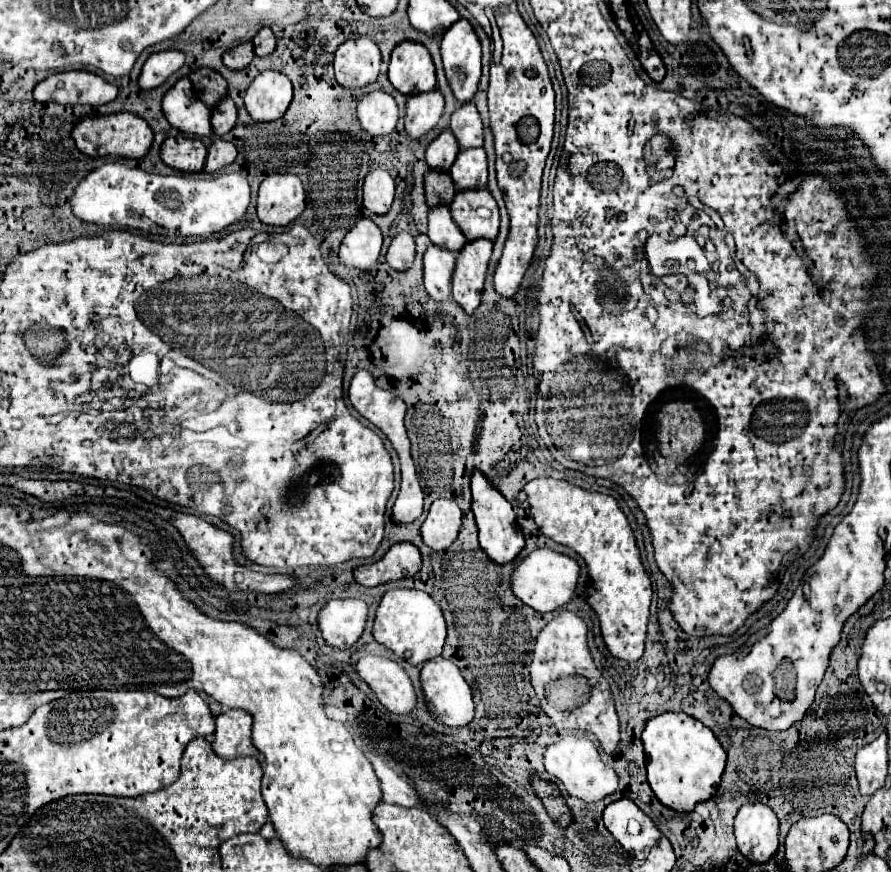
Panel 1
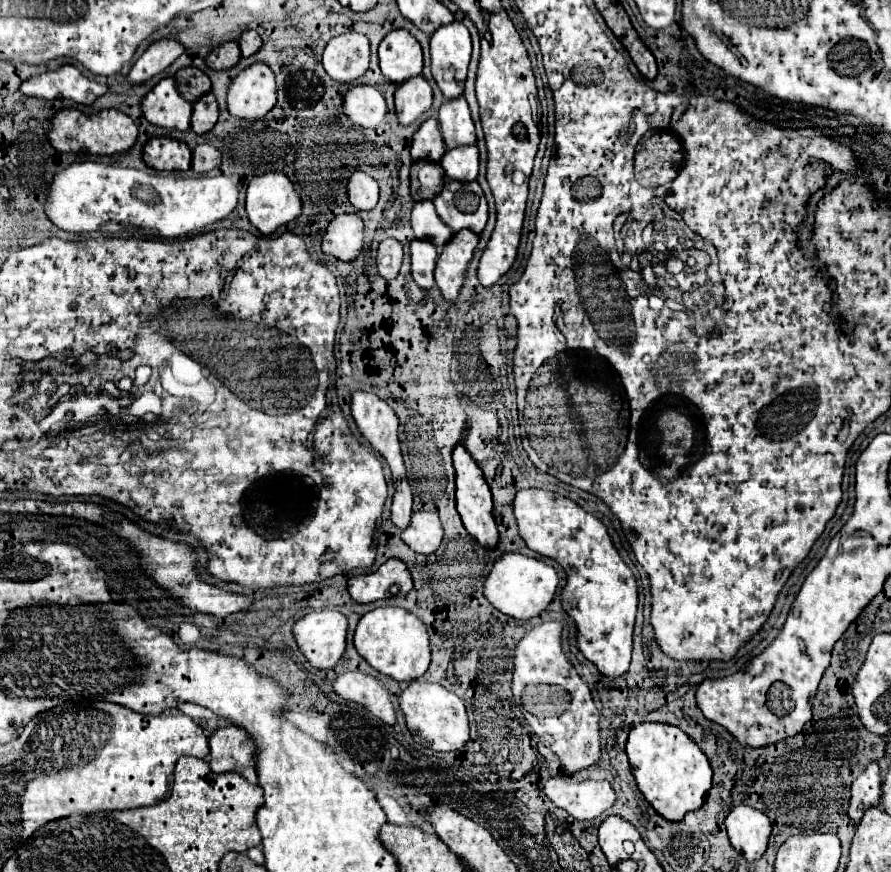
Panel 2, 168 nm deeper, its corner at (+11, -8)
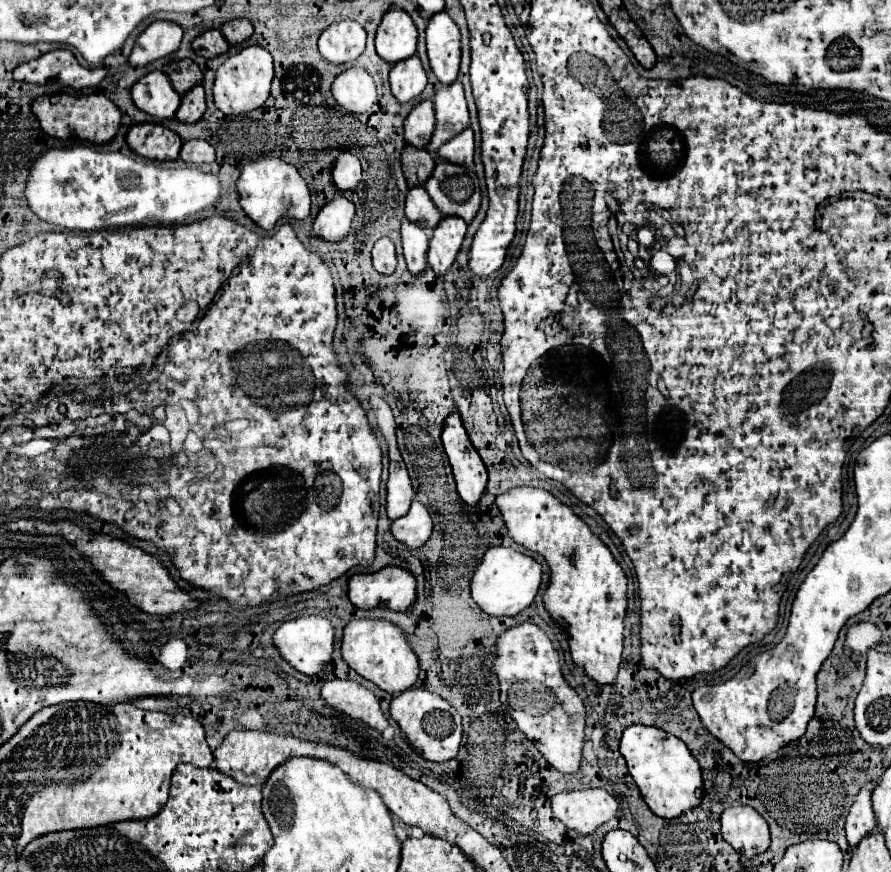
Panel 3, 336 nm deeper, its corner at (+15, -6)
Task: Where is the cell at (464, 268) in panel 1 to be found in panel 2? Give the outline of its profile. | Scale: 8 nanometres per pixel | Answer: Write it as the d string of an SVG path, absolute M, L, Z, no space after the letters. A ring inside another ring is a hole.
M458 230L444 244L438 262L436 262L436 284L442 290L442 296L450 302L456 300L460 286L464 282L466 266L472 260L474 248L478 244L478 236L472 230Z

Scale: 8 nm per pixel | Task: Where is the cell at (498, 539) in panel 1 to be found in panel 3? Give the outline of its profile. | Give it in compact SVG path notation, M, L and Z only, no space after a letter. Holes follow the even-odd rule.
M460 414L448 416L442 430L442 444L448 454L448 460L454 470L454 480L458 488L458 496L464 504L476 506L486 492L486 466L474 450Z

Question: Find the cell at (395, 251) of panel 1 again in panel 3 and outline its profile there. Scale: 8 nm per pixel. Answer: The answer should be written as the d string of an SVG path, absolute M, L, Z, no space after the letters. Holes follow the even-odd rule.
M380 238L372 248L372 262L380 274L392 274L396 268L394 242L390 238Z

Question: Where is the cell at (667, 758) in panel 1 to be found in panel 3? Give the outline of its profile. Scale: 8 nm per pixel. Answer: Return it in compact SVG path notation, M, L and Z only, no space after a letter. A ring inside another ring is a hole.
M634 724L624 730L620 740L620 752L628 764L628 772L642 792L648 808L660 818L678 818L684 810L696 808L700 798L696 790L702 790L702 770L692 752L676 736L656 728Z

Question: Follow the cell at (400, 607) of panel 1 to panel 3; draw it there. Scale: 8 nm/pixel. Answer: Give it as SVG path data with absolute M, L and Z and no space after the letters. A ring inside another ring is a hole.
M360 618L348 622L342 638L342 656L350 668L386 692L408 690L418 680L418 658L408 644L404 630L390 620Z

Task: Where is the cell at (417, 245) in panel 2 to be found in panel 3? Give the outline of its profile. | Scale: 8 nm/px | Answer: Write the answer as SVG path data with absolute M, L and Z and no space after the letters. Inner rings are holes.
M410 220L402 222L402 248L408 270L412 274L420 274L426 268L426 252L428 252L428 236L424 228L412 224Z

